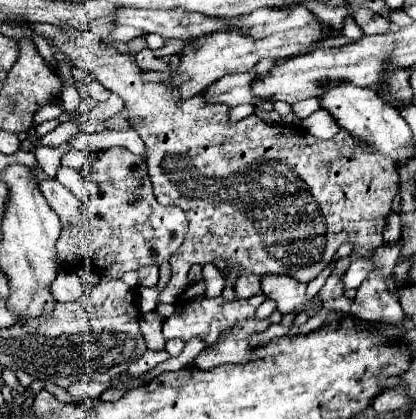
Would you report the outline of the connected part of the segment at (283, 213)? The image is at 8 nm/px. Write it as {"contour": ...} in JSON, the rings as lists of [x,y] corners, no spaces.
{"contour":[[[30,24],[30,28],[38,36],[52,40],[74,68],[90,72],[104,88],[116,92],[126,102],[128,116],[144,120],[142,126],[134,124],[134,130],[146,144],[148,176],[154,196],[164,206],[182,208],[190,220],[190,230],[182,246],[170,258],[172,274],[160,293],[160,303],[175,304],[188,286],[188,268],[214,262],[214,258],[228,262],[228,273],[223,274],[228,286],[244,272],[254,272],[258,278],[266,274],[288,274],[302,282],[314,280],[332,262],[338,246],[346,240],[354,242],[354,250],[360,252],[360,256],[370,256],[384,244],[382,230],[398,194],[398,172],[394,160],[388,156],[370,150],[354,138],[320,140],[300,126],[266,124],[256,114],[230,124],[224,104],[206,104],[202,96],[180,102],[178,92],[164,88],[164,84],[144,82],[132,56],[118,52],[92,32],[62,30],[50,24]]]}

